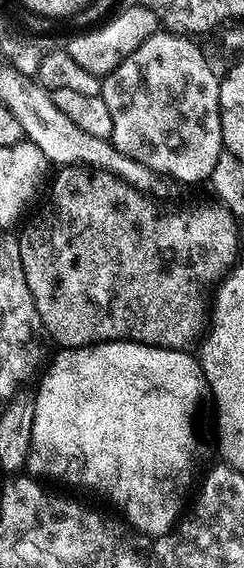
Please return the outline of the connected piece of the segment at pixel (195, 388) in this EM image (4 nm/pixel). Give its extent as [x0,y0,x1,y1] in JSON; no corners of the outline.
[27,341,206,537]

